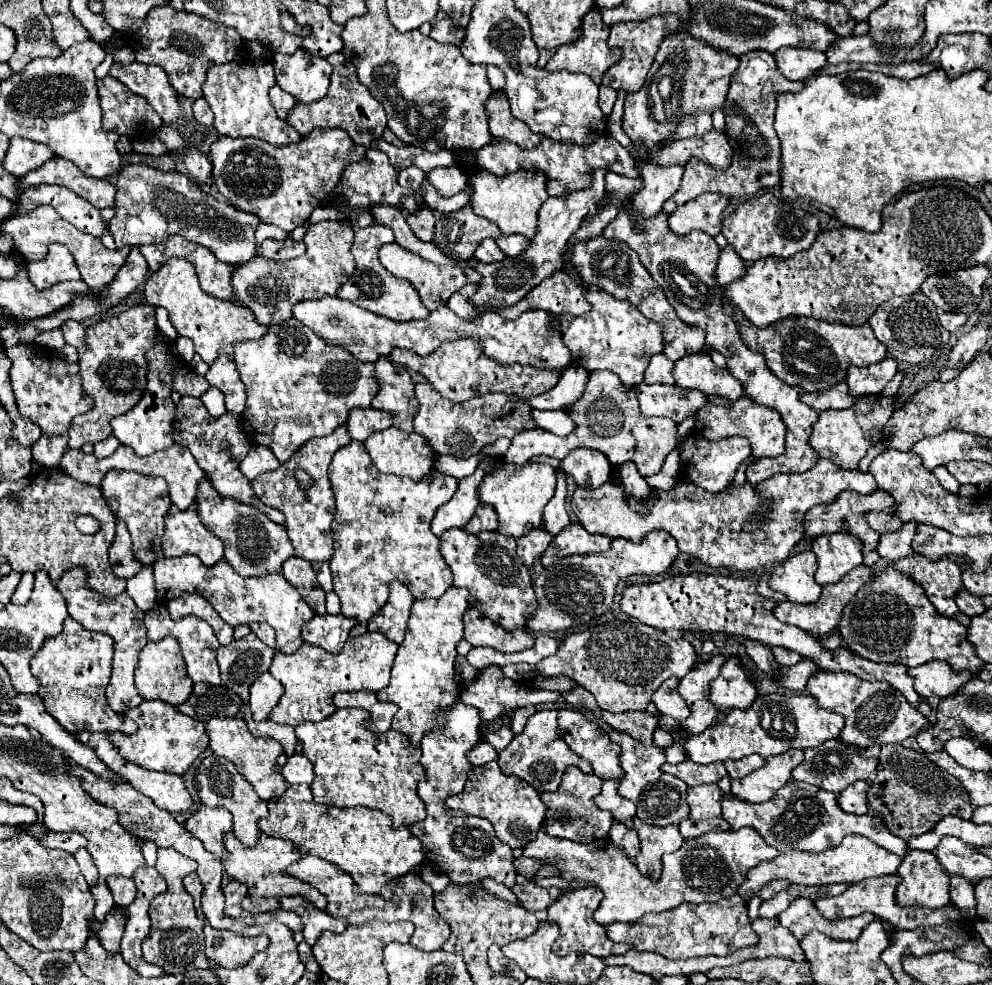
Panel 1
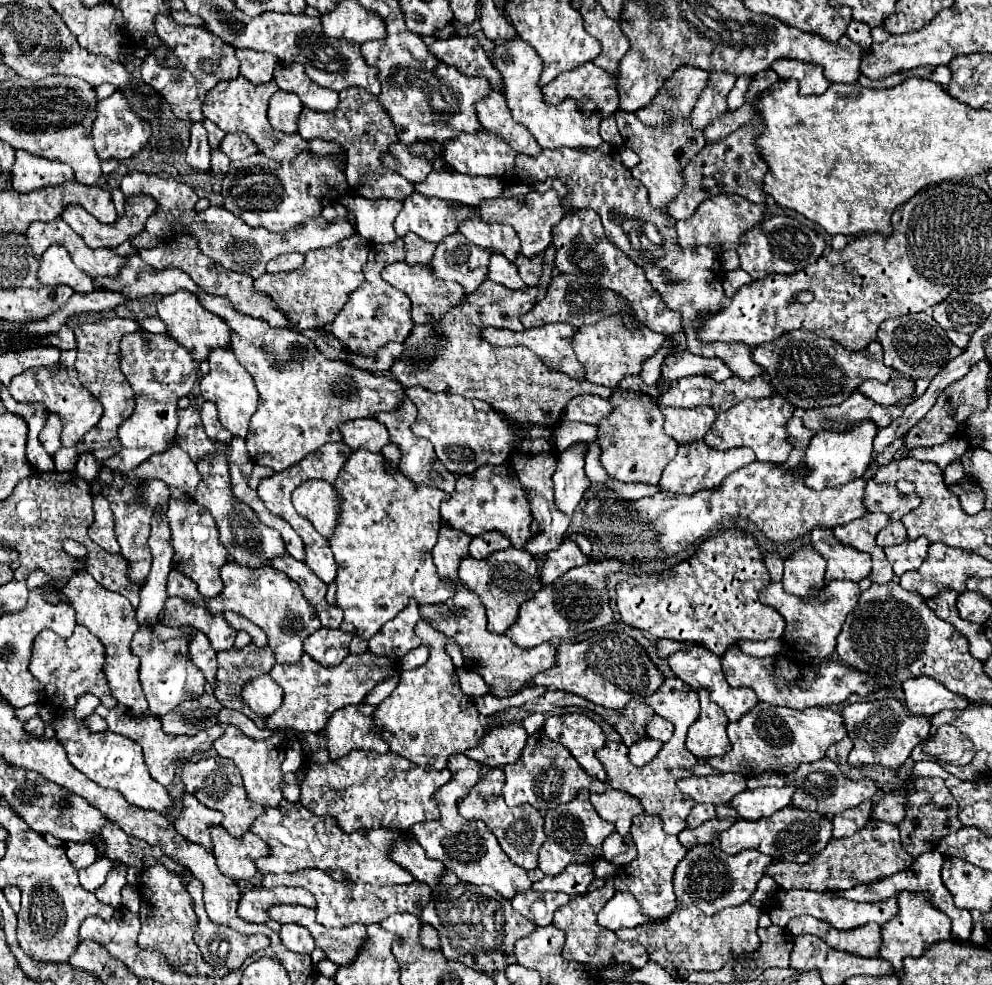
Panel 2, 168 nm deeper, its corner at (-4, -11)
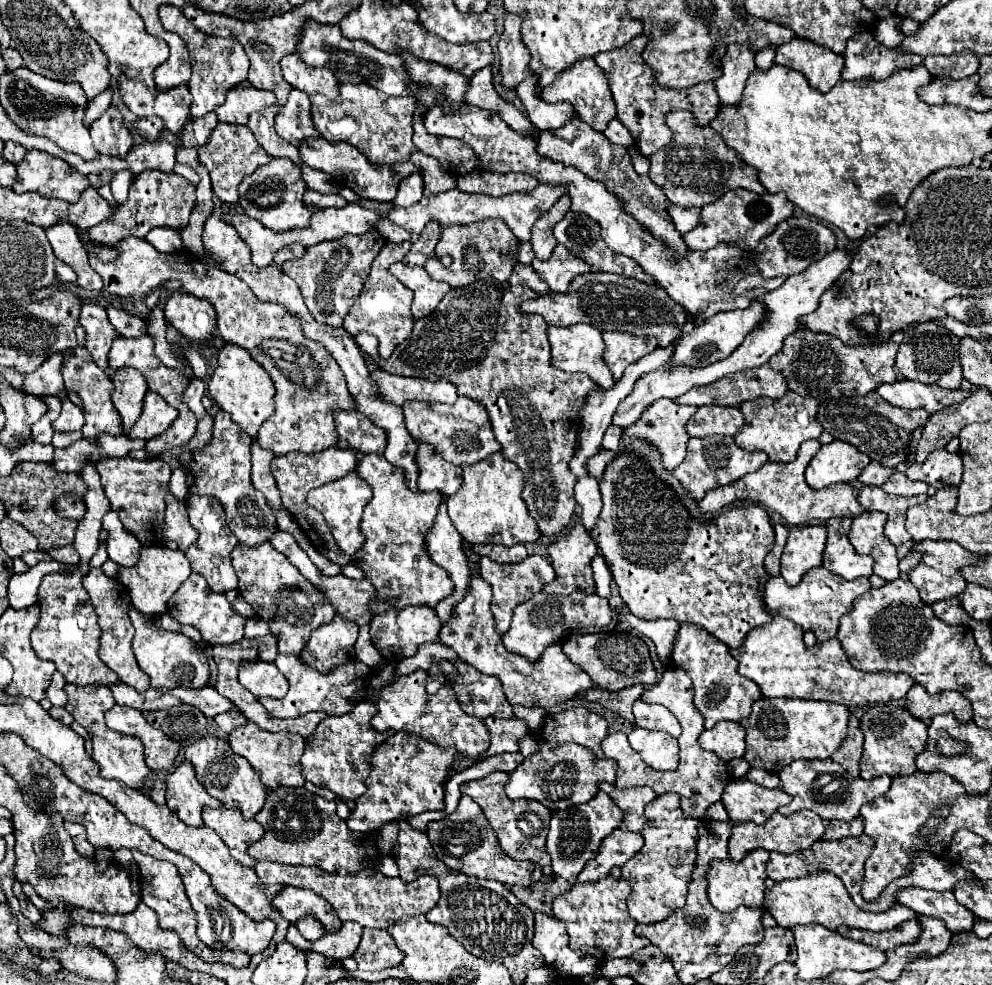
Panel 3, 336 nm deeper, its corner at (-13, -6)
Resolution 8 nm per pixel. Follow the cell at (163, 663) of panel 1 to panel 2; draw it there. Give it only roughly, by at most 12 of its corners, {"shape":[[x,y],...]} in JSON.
{"shape":[[141,625],[131,653],[157,717],[203,695],[185,637]]}

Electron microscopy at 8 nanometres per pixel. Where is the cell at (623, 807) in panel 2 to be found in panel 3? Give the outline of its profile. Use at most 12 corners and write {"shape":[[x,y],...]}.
{"shape":[[602,782],[624,812],[624,826],[640,832],[646,824],[644,808],[656,798],[650,788],[620,790]]}

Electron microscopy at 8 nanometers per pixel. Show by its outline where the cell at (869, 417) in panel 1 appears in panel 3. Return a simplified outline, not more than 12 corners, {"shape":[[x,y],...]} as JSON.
{"shape":[[834,440],[806,468],[820,490],[854,482],[870,458]]}

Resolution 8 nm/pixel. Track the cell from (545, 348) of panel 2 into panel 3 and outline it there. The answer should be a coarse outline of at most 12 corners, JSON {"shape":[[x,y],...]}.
{"shape":[[548,326],[551,362],[610,388],[600,330]]}

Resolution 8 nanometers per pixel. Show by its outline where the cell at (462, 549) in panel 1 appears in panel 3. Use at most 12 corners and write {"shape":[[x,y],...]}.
{"shape":[[544,556],[498,564],[480,558],[492,586],[496,630],[510,628],[514,608],[554,580]]}

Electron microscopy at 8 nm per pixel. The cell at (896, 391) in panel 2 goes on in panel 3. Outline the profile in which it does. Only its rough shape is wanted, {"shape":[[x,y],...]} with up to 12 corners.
{"shape":[[896,380],[876,392],[898,408],[934,414],[970,392]]}

